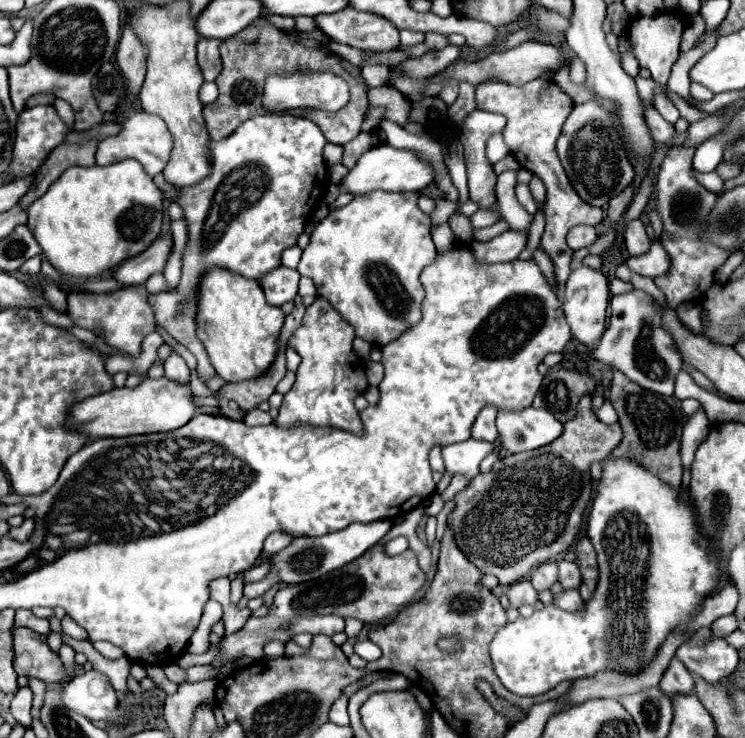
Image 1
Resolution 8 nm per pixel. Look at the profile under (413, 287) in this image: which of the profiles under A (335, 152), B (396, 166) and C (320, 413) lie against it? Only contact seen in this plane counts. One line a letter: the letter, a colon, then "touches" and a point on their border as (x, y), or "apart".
A: apart
B: touches (388, 191)
C: touches (338, 313)

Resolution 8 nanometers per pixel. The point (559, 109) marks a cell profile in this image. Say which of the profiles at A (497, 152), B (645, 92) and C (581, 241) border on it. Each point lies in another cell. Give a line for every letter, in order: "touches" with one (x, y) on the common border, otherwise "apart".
A: touches (505, 142)
B: apart
C: touches (571, 228)

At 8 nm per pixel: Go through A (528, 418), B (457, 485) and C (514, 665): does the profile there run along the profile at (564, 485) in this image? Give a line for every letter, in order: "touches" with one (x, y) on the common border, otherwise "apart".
A: touches (540, 446)
B: touches (462, 488)
C: touches (591, 499)

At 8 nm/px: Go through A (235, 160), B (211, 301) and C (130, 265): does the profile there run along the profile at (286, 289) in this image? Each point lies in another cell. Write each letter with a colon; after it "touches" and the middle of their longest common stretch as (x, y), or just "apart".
A: touches (271, 271)
B: touches (265, 296)
C: apart

